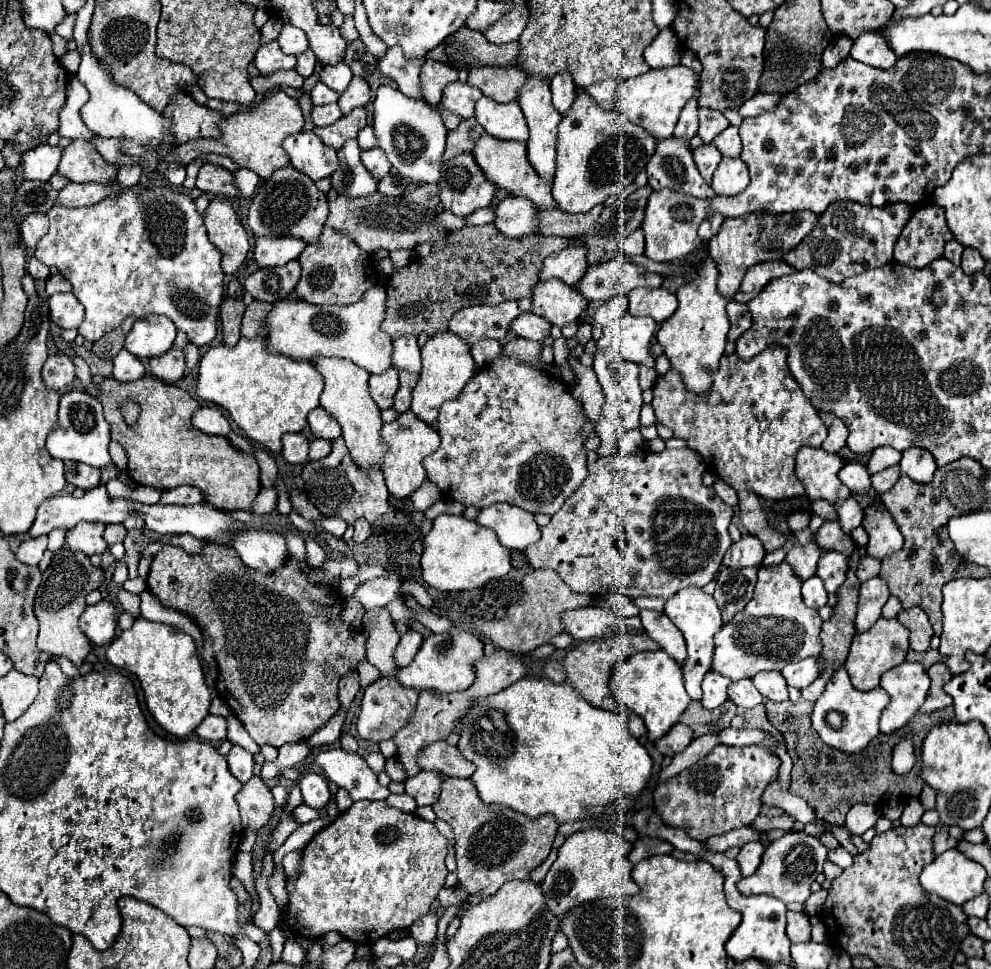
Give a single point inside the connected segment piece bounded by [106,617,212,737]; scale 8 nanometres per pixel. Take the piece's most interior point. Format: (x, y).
(164, 658)

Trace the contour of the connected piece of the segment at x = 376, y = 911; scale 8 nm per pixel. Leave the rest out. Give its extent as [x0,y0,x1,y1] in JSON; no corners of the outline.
[286,801,448,945]

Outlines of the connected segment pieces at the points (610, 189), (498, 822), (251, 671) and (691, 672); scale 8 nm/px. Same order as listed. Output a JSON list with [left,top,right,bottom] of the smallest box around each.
[[552,91,656,213],[432,779,558,897],[146,543,366,749],[664,587,722,701]]

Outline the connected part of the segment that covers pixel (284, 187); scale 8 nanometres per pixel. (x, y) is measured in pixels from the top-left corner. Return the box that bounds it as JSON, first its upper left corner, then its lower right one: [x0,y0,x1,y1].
[248,167,328,243]

